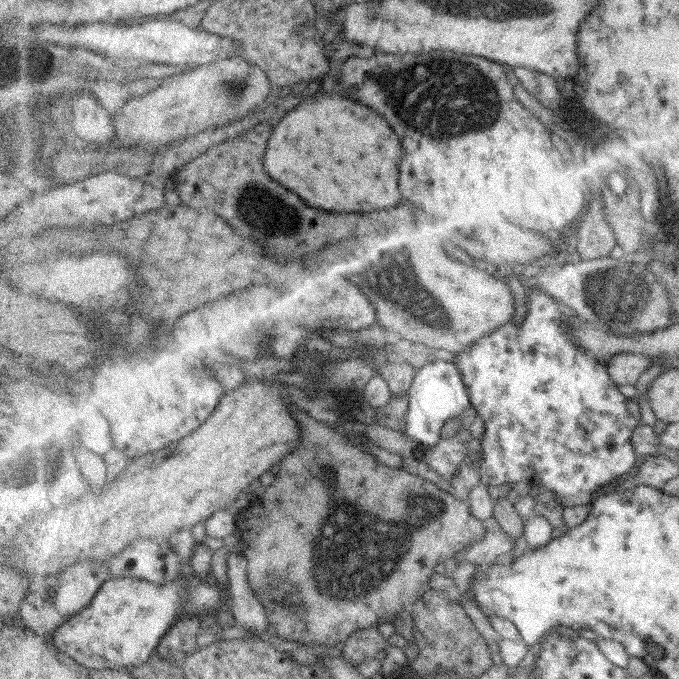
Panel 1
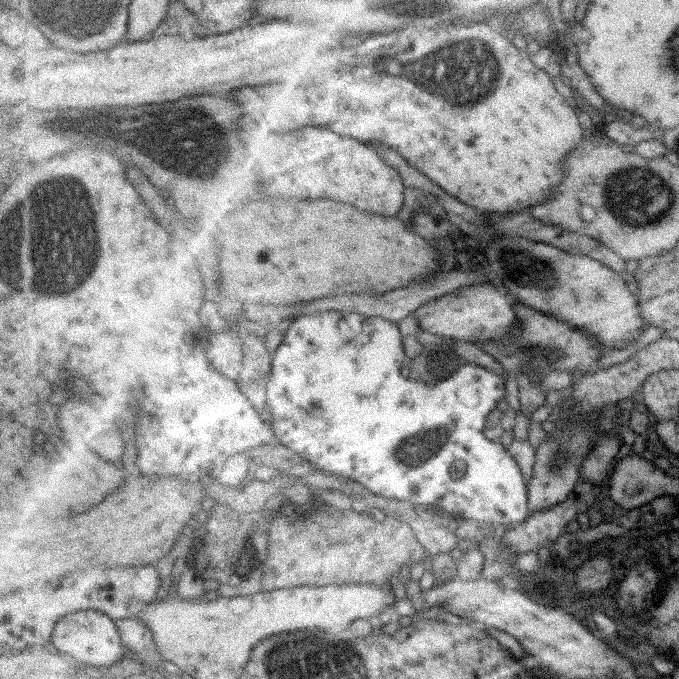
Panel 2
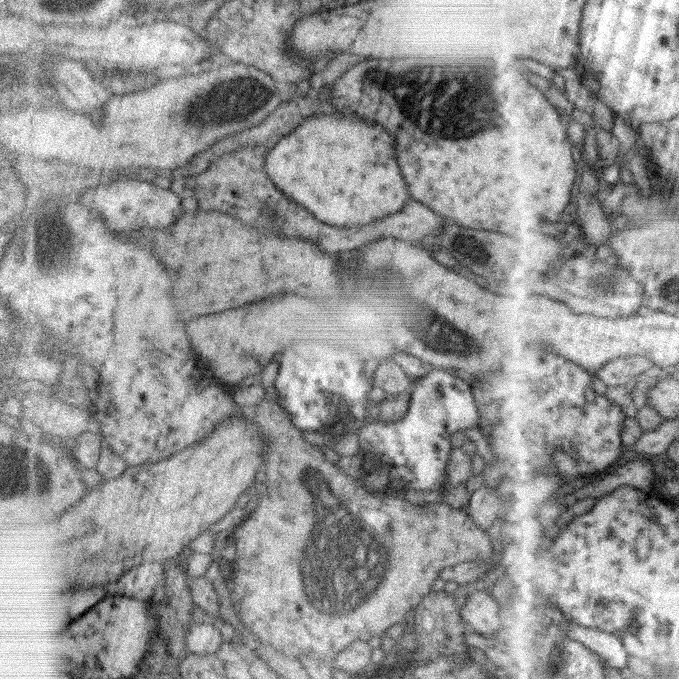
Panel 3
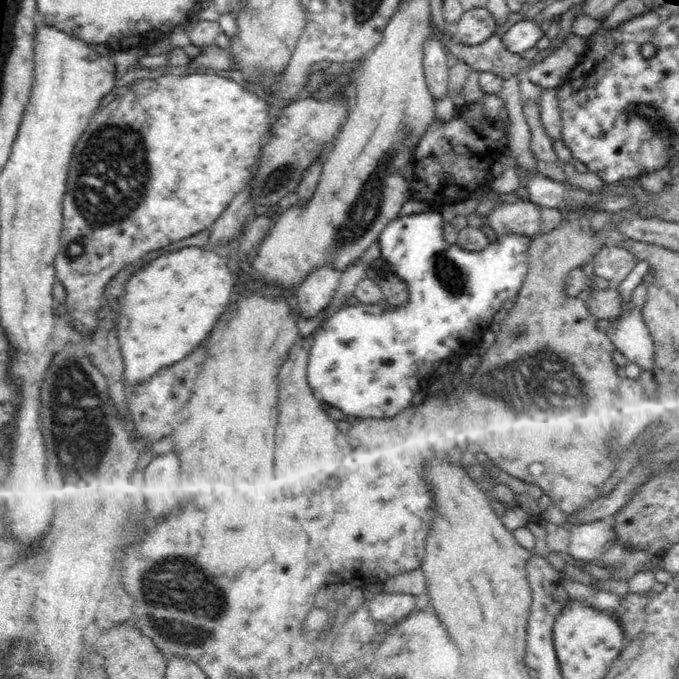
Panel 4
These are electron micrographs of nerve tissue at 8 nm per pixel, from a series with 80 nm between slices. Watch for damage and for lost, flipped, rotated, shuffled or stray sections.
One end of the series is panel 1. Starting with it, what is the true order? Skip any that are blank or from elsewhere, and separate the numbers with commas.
1, 3, 4, 2

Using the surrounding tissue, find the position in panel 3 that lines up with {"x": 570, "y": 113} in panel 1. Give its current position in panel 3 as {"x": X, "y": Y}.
{"x": 577, "y": 102}

